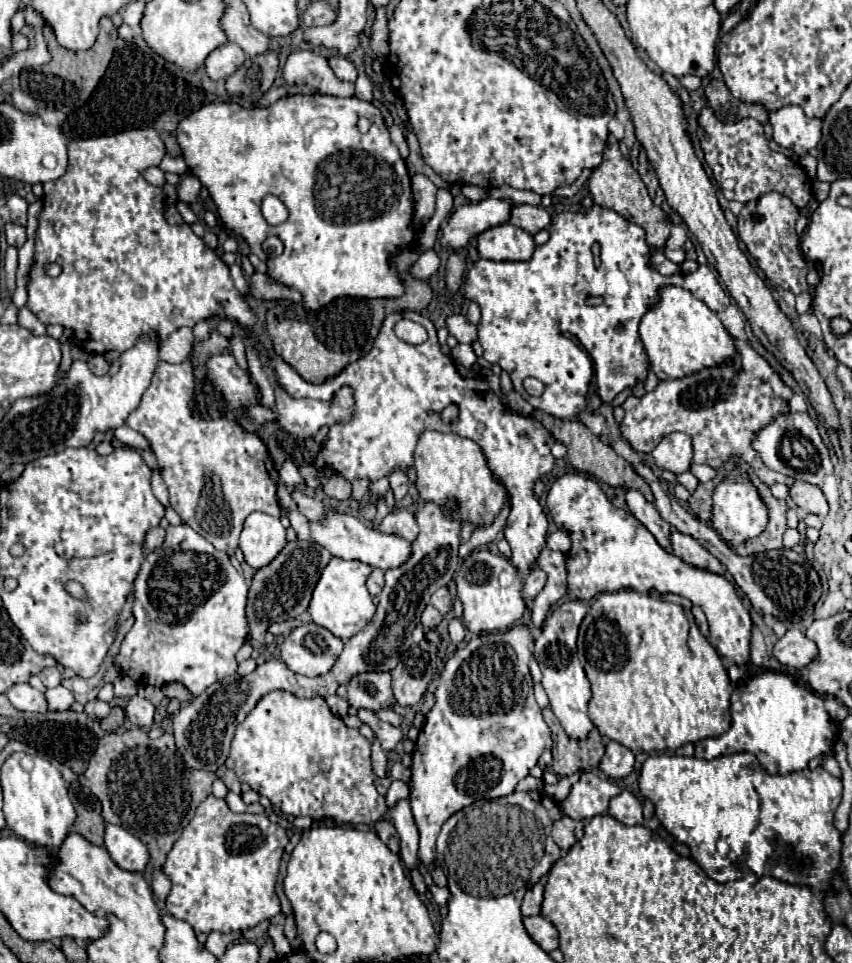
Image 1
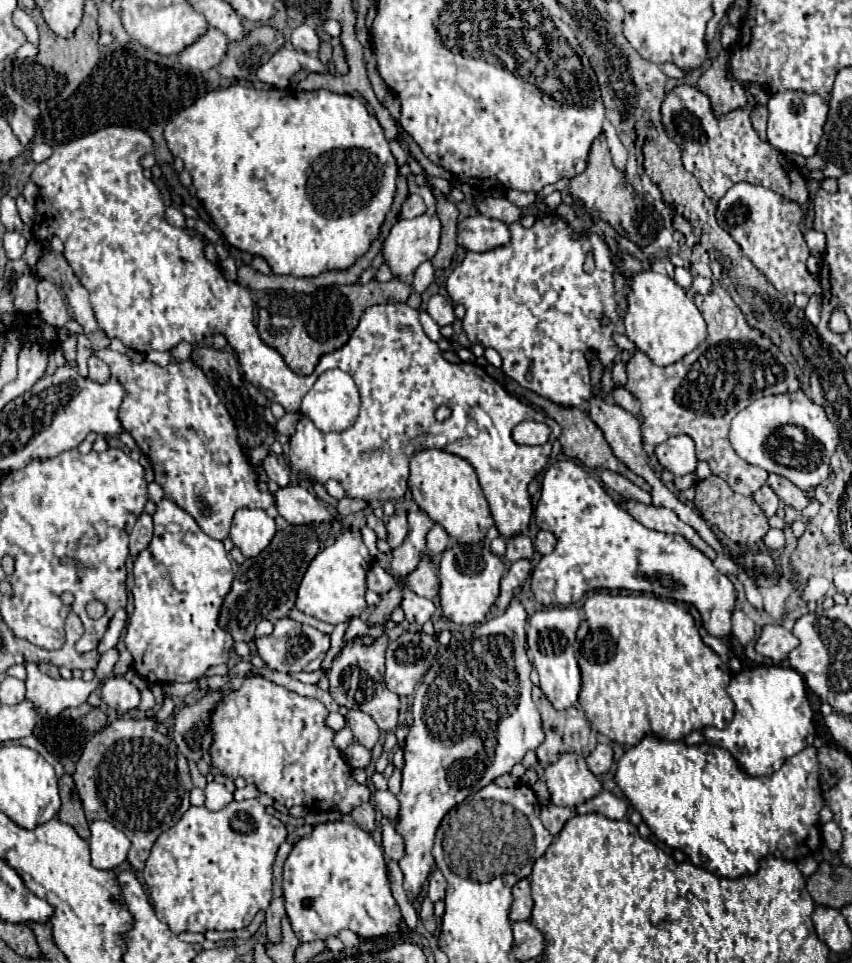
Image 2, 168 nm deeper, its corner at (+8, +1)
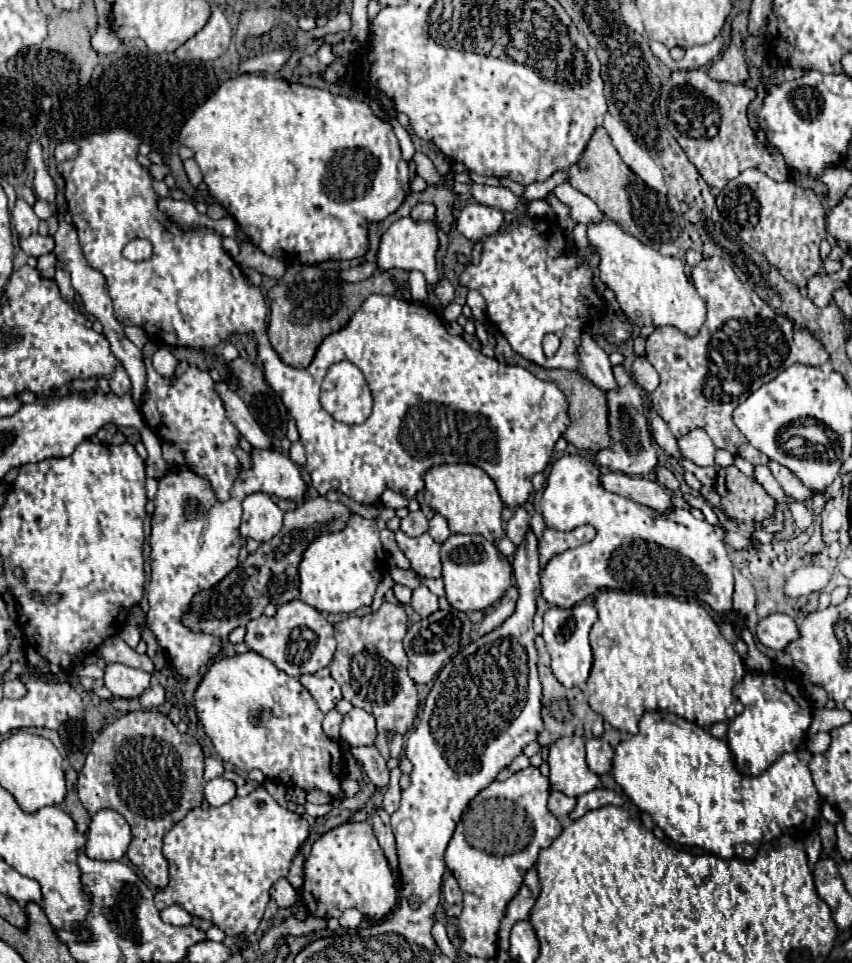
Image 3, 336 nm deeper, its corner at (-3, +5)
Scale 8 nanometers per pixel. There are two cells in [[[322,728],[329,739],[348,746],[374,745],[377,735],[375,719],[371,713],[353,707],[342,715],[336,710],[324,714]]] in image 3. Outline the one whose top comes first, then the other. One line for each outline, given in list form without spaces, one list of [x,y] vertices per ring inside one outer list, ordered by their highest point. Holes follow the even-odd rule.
[[[353,707],[340,721],[340,739],[348,746],[374,745],[377,735],[375,719],[371,713]]]
[[[331,710],[329,713],[324,714],[322,728],[329,739],[337,743],[342,743],[340,739],[340,721],[343,720],[343,715],[336,710]]]

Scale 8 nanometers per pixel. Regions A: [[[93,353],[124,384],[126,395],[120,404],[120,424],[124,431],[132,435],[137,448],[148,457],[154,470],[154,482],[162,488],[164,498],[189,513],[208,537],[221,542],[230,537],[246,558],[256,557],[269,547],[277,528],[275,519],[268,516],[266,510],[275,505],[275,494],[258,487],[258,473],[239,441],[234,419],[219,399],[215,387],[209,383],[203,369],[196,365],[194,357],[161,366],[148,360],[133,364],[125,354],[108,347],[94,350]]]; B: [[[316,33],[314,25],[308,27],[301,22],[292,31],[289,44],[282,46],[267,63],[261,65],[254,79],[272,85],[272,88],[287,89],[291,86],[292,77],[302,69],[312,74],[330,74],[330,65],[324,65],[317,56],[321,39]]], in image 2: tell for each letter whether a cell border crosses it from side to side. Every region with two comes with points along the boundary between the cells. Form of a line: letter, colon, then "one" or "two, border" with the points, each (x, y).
A: two, border (265, 511), (259, 507), (240, 508), (232, 516), (229, 536)
B: two, border (288, 44), (302, 49), (316, 54)

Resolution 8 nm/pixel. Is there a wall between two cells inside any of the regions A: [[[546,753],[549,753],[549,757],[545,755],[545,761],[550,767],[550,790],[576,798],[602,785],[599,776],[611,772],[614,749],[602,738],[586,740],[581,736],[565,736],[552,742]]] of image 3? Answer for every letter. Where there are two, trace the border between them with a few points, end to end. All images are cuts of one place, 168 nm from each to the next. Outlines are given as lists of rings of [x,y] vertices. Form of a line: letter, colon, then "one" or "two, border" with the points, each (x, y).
A: two, border (586, 740), (586, 765), (598, 776)

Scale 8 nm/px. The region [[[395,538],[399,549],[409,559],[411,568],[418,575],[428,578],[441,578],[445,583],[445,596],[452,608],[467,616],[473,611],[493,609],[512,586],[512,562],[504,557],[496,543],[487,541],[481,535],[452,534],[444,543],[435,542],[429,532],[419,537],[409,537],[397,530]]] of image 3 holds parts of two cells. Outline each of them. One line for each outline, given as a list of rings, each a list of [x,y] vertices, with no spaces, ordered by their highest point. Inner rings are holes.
[[[397,530],[395,538],[399,549],[409,559],[413,571],[422,577],[442,577],[440,544],[433,540],[429,532],[419,537],[409,537],[403,531]]]
[[[452,534],[440,544],[442,580],[445,583],[445,596],[452,608],[467,616],[473,611],[493,609],[512,586],[512,562],[504,557],[496,543],[487,541],[481,535]]]

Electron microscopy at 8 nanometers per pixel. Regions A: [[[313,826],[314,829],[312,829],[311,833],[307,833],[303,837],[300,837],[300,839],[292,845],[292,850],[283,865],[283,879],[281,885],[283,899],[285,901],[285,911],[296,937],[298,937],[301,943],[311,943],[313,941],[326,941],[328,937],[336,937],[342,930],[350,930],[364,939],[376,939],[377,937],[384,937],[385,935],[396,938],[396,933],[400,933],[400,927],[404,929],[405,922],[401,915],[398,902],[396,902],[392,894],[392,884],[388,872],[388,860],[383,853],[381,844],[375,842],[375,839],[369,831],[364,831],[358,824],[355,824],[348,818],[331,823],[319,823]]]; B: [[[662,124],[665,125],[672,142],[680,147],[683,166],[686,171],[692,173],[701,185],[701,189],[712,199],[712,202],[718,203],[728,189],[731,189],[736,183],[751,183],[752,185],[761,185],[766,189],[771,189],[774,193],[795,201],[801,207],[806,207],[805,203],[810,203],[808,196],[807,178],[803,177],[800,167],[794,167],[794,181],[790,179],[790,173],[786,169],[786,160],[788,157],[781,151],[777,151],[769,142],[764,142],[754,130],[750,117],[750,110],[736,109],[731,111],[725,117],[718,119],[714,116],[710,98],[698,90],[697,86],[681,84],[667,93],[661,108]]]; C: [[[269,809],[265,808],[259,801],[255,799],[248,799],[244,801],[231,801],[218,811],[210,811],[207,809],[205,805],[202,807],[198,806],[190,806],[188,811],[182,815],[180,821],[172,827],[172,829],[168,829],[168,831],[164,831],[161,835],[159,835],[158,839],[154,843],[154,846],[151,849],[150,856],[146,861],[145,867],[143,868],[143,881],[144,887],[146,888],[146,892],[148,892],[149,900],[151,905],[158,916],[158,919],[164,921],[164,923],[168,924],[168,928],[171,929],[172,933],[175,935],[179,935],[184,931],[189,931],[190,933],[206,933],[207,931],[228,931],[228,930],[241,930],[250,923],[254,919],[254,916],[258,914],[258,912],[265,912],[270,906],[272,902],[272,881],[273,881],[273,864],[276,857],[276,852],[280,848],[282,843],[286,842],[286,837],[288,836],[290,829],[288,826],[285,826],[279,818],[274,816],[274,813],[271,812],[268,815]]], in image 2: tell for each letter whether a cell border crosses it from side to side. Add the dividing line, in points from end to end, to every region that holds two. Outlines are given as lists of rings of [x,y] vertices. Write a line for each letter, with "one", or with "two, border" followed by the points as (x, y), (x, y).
A: one
B: one
C: one

